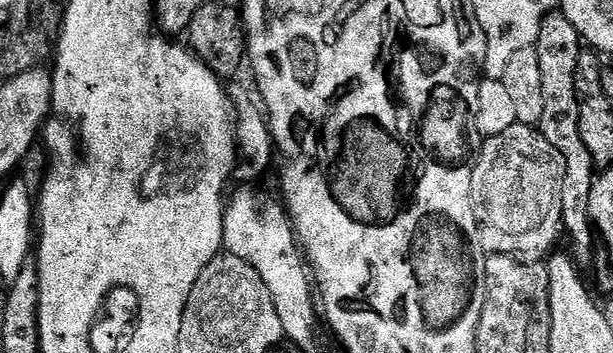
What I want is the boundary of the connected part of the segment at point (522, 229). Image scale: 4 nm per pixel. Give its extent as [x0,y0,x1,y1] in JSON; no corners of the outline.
[472,122,566,263]

